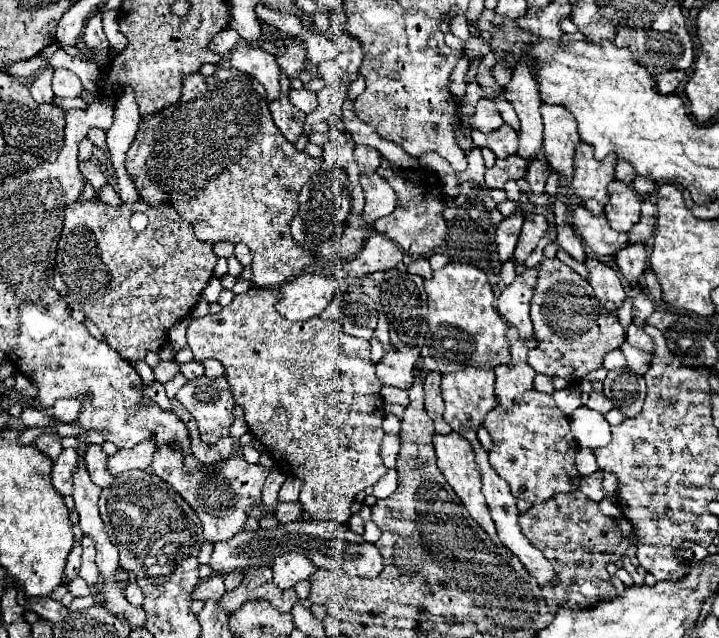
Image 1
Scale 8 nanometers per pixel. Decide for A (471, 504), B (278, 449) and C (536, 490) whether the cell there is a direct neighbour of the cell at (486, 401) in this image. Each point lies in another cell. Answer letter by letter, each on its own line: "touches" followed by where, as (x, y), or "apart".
A: touches (465, 438)
B: apart
C: touches (487, 413)

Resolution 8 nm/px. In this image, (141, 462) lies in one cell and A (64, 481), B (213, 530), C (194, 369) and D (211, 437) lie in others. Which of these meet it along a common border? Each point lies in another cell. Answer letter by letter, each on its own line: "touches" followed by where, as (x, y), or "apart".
A: apart
B: touches (152, 458)
C: apart
D: apart

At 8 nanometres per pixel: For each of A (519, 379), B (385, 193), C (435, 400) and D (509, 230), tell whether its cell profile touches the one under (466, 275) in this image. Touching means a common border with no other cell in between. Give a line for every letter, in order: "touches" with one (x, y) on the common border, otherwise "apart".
A: touches (508, 350)
B: apart
C: touches (435, 370)
D: apart

